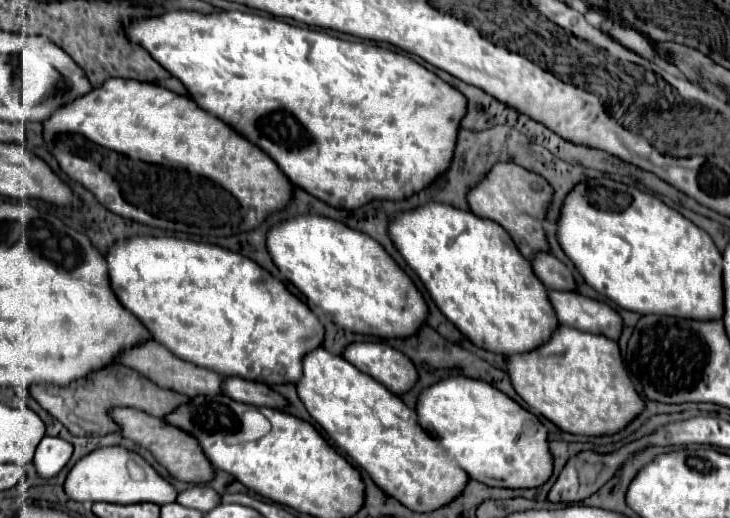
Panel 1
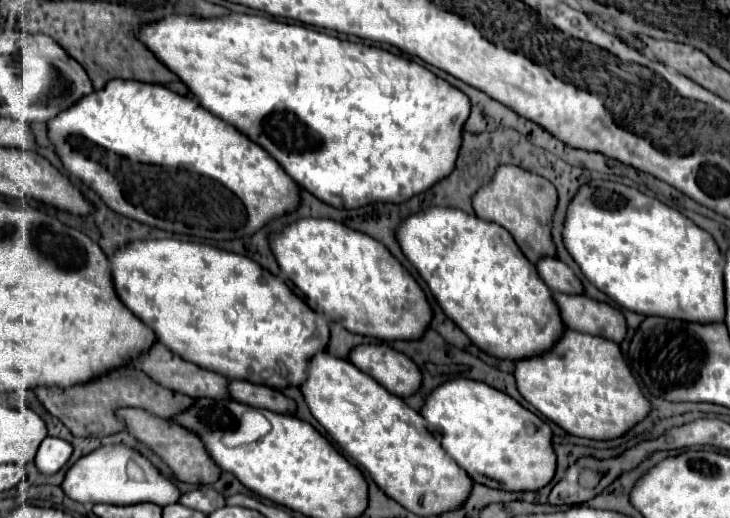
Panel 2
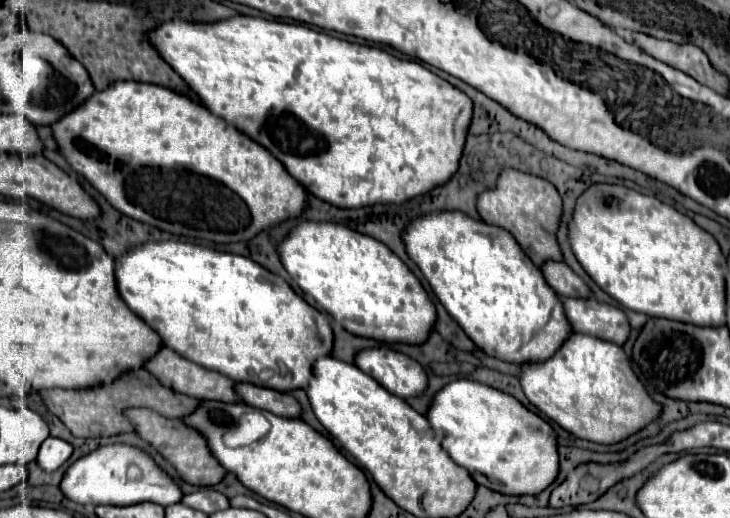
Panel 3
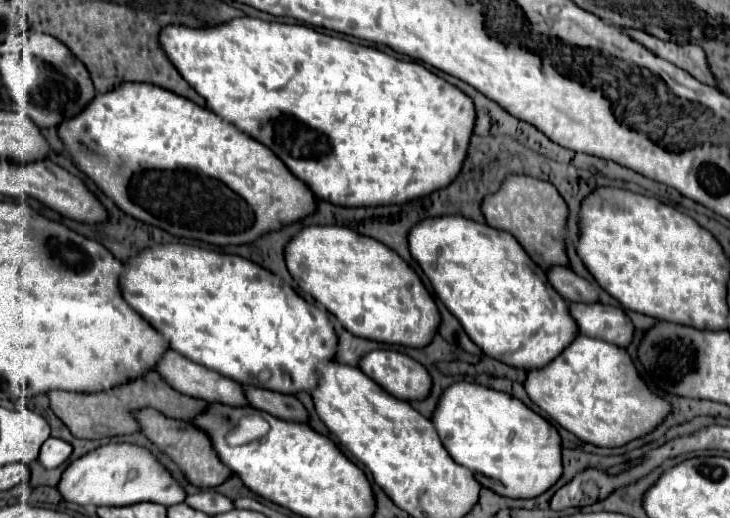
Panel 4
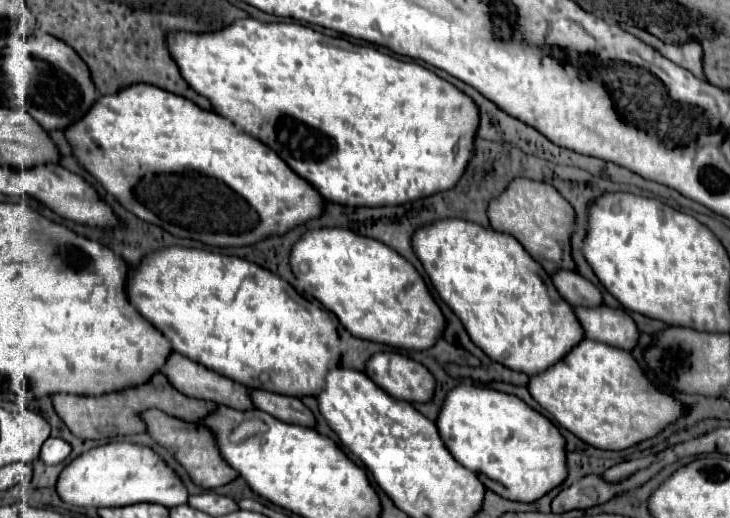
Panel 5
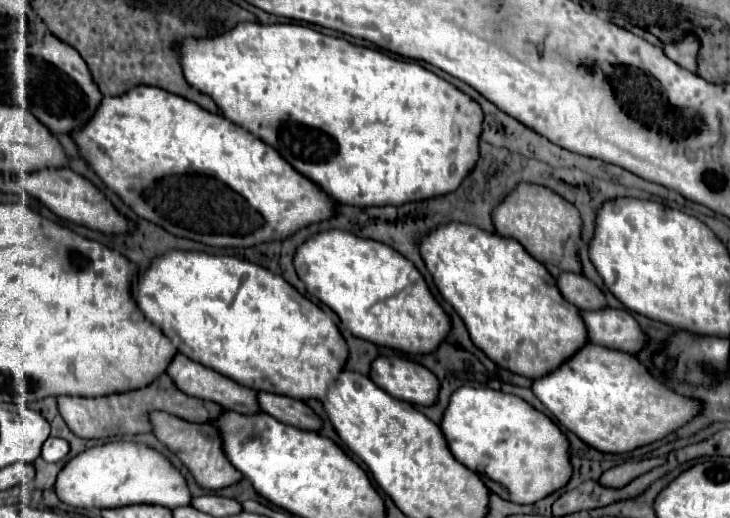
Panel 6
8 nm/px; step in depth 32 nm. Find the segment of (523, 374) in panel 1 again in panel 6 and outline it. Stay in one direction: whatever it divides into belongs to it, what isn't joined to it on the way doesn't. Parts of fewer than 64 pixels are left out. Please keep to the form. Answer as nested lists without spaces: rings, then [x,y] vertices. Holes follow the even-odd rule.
[[[592,342],[586,344],[574,358],[566,360],[560,368],[550,372],[548,376],[534,380],[532,392],[544,402],[544,406],[560,420],[564,428],[574,432],[588,446],[612,454],[630,452],[640,446],[662,440],[670,432],[676,432],[678,428],[686,426],[692,418],[696,418],[702,412],[700,400],[676,394],[674,390],[666,388],[648,372],[648,368],[636,356],[620,350],[610,350]]]

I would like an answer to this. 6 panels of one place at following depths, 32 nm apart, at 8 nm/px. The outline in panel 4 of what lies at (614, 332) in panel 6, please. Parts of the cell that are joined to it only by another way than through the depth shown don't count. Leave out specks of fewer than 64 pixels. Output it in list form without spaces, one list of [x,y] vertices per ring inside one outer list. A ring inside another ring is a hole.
[[[570,304],[570,312],[582,334],[608,344],[628,348],[634,338],[634,324],[622,308],[606,304]]]

